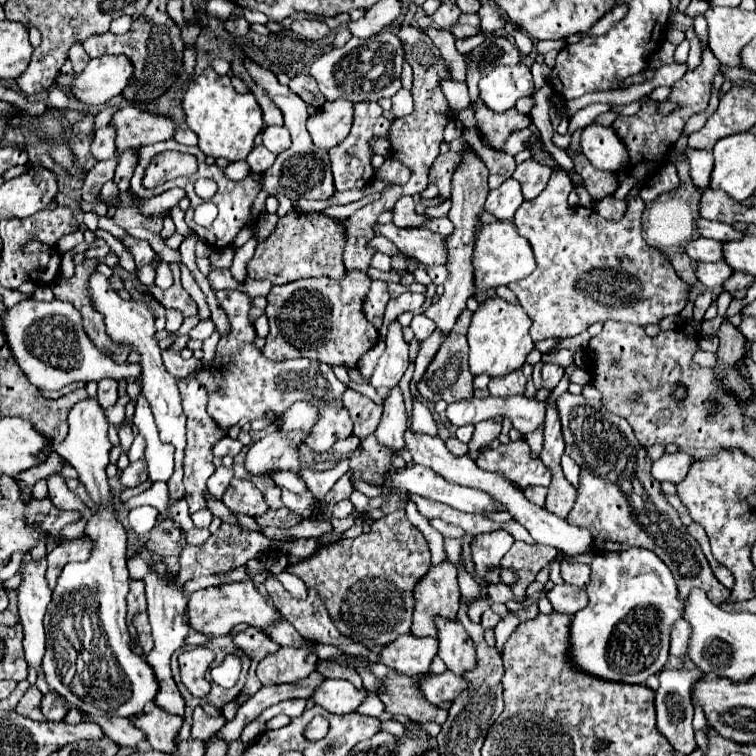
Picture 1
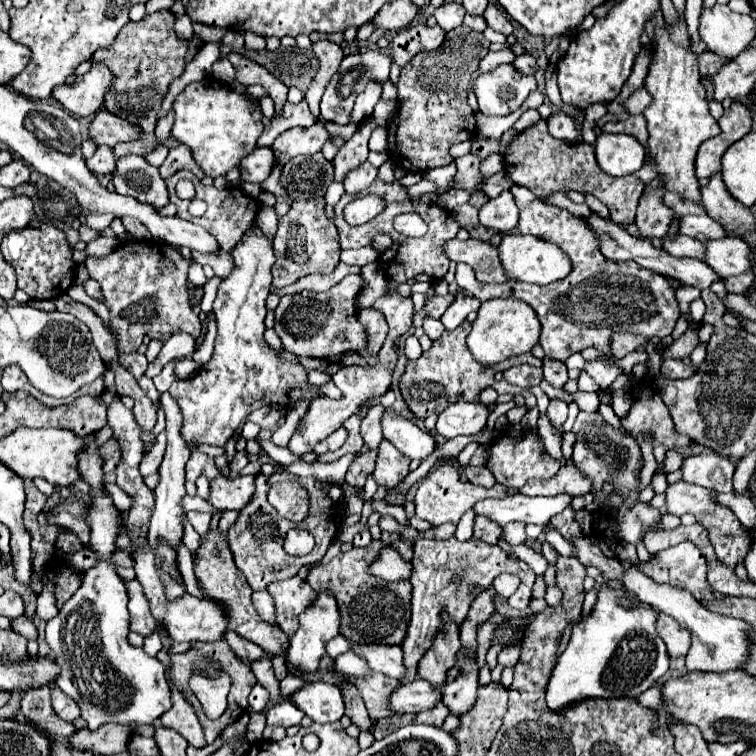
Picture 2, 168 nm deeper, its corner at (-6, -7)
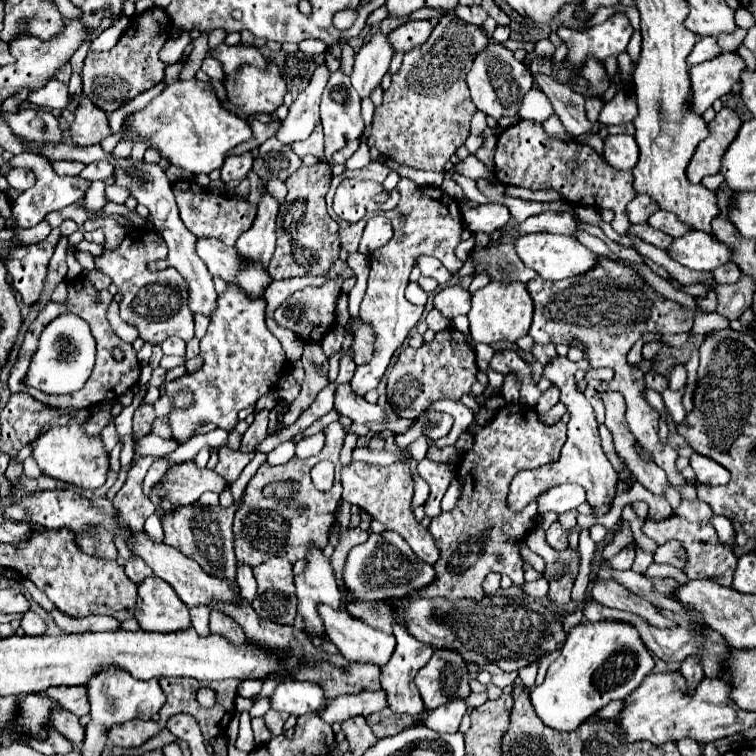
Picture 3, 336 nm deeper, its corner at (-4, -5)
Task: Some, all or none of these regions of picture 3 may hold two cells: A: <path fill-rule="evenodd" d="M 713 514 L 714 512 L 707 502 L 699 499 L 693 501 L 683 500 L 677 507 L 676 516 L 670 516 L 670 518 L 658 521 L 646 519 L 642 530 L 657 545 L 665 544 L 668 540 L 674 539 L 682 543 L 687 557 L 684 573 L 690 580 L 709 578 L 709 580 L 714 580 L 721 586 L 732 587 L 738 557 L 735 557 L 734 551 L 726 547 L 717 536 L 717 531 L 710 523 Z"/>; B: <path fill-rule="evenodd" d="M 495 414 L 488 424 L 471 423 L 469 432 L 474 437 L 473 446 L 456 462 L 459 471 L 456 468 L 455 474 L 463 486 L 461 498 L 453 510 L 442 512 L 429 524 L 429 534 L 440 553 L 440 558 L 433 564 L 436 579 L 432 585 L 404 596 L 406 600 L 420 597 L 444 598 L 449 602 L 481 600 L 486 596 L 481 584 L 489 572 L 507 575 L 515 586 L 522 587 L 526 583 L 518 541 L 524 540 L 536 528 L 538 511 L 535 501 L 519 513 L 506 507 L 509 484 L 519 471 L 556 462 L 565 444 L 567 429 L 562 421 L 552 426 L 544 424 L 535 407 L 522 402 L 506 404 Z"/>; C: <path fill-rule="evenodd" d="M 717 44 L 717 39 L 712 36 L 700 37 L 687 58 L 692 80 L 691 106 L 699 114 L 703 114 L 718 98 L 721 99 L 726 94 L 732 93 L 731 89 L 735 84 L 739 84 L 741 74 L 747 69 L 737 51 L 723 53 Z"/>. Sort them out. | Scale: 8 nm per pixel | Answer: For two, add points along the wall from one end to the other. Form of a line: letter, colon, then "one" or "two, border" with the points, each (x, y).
A: two, border (676, 515), (681, 515), (690, 521), (709, 523)
B: one
C: two, border (722, 52), (715, 57), (690, 65)

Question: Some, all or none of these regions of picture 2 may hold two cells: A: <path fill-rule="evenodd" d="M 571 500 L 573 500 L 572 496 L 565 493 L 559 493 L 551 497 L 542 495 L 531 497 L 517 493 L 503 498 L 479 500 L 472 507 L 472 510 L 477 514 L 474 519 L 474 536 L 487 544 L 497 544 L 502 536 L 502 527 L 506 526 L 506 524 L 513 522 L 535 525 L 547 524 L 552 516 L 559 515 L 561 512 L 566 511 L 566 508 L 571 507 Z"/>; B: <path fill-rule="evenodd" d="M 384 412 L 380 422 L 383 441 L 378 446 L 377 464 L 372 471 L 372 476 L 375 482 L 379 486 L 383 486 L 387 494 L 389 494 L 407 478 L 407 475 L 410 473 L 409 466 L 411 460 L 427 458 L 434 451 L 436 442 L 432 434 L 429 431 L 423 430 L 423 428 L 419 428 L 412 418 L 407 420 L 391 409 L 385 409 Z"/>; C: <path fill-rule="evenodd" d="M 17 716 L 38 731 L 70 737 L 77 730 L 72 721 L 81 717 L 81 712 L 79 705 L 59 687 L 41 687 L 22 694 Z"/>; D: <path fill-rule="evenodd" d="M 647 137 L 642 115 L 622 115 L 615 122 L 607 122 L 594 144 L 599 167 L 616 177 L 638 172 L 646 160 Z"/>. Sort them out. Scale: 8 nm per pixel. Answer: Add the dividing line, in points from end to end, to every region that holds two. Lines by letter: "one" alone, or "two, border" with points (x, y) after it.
A: two, border (477, 515), (486, 515), (501, 527)
B: two, border (383, 439), (390, 441), (411, 459)
C: two, border (52, 687), (49, 697), (54, 711), (62, 719), (71, 721)
D: two, border (602, 132), (625, 132), (645, 145)

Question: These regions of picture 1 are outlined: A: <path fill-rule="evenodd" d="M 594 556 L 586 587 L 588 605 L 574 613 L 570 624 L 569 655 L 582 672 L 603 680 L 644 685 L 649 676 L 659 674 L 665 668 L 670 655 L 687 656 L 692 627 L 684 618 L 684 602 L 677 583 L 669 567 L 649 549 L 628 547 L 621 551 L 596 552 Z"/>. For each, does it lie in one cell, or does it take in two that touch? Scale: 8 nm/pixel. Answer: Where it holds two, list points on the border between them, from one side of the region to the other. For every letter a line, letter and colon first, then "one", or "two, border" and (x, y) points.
A: two, border (684, 618), (680, 618), (671, 627), (668, 648), (670, 654)

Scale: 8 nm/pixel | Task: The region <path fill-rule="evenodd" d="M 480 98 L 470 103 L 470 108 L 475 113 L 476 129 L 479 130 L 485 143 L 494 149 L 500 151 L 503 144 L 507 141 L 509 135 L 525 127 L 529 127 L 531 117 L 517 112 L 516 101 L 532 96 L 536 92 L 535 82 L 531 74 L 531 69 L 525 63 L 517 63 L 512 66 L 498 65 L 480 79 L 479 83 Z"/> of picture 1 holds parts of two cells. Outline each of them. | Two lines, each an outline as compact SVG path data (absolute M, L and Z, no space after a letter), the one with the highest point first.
M525 63L498 65L480 79L480 99L494 112L504 112L516 106L516 101L536 92L531 69Z
M480 98L472 101L470 108L475 113L476 129L494 151L501 152L509 135L532 123L529 114L519 113L515 107L504 112L494 112Z

